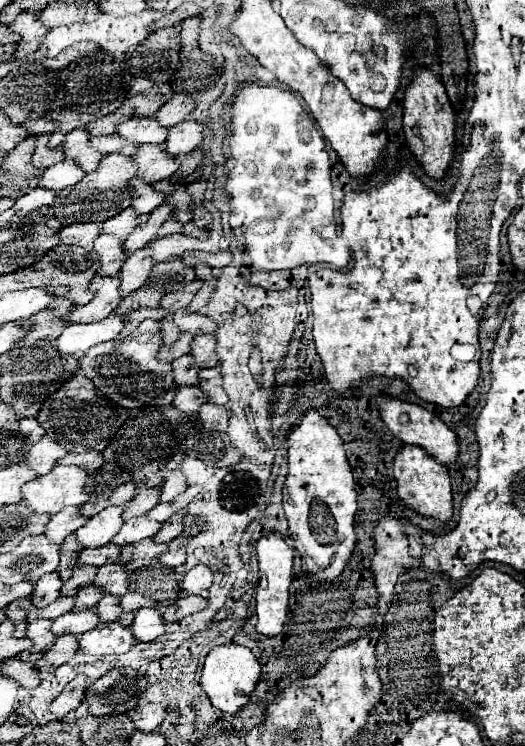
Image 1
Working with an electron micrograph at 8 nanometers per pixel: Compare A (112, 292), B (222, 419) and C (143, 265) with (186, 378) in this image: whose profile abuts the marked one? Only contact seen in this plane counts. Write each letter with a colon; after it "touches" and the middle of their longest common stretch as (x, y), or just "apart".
A: apart
B: apart
C: apart

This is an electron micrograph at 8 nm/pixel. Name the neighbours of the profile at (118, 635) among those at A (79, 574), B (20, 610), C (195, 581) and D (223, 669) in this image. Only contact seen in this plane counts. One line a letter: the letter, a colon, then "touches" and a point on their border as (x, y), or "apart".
A: apart
B: apart
C: apart
D: apart

